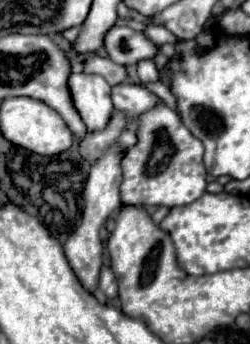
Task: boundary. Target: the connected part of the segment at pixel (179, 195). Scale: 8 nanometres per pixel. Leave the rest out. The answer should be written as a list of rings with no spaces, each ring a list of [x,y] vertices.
[[[161,104],[141,116],[141,128],[137,130],[137,138],[137,146],[133,146],[121,162],[123,204],[173,208],[191,204],[205,192],[207,172],[203,164],[203,144],[185,128],[177,112],[173,112],[167,104]]]

